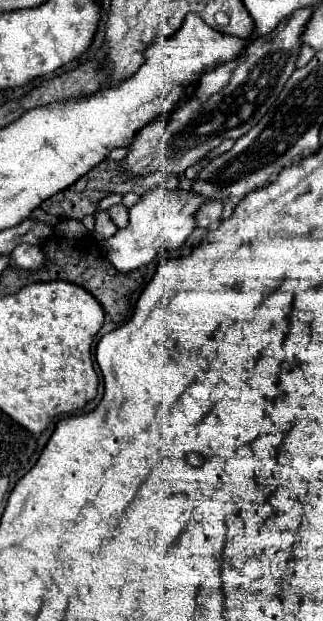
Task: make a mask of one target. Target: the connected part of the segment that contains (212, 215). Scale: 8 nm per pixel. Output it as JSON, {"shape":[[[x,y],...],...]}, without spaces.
{"shape":[[[204,203],[200,207],[200,211],[196,213],[196,223],[198,227],[212,227],[212,225],[218,225],[220,223],[220,217],[222,217],[222,211],[224,211],[224,205],[222,203]]]}

